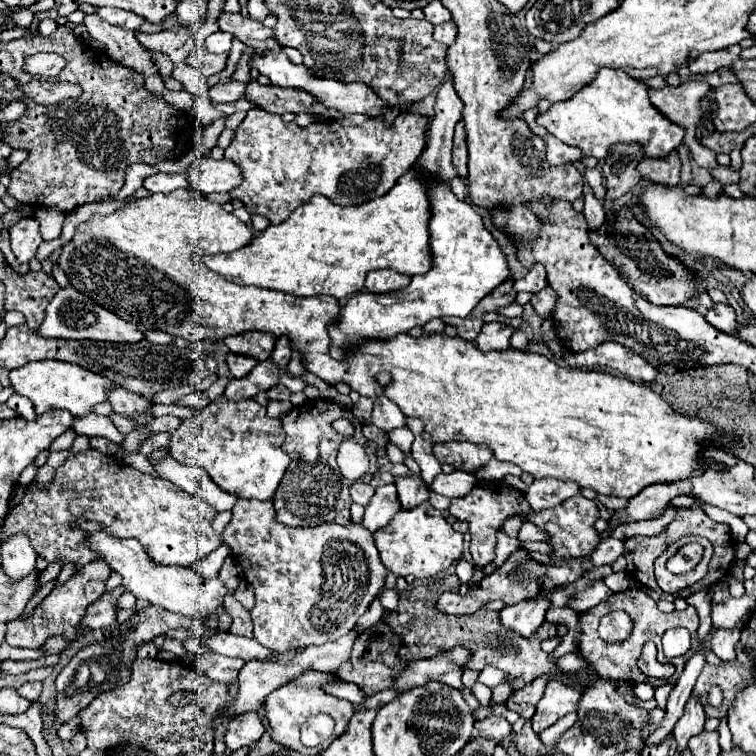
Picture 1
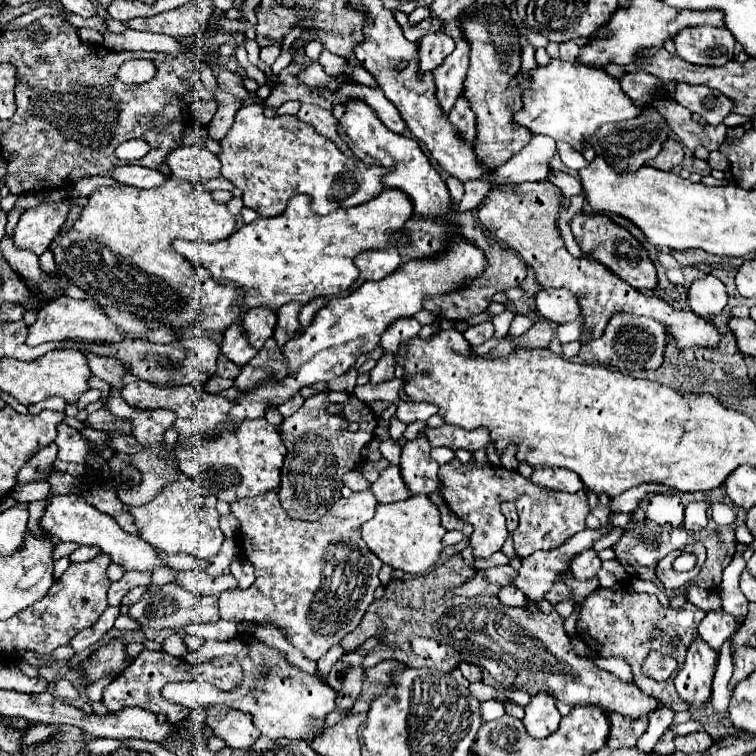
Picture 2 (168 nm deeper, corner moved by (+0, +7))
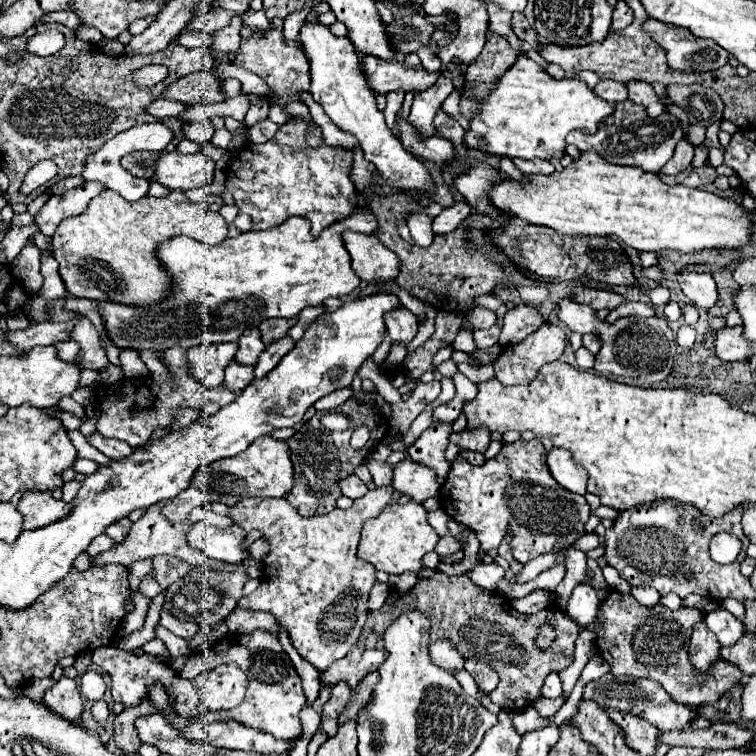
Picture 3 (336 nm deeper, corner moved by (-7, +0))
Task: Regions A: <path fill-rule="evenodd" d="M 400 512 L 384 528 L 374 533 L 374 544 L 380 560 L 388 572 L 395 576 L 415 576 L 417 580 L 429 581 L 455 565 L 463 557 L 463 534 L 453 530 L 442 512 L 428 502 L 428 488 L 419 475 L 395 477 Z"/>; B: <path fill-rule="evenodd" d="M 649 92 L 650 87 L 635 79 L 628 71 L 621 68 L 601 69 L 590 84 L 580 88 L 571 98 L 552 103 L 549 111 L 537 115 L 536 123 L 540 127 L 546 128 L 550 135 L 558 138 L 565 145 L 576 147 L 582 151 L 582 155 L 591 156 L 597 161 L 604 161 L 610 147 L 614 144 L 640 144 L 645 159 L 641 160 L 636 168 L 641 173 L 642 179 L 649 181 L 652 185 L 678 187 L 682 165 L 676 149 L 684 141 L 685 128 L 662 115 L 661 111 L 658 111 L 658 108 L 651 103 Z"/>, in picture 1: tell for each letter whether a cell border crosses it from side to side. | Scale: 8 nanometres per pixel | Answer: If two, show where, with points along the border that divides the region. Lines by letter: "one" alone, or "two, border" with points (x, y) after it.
A: two, border (427, 501), (423, 501), (409, 509), (400, 509)
B: two, border (675, 151), (673, 150), (661, 158), (645, 157)

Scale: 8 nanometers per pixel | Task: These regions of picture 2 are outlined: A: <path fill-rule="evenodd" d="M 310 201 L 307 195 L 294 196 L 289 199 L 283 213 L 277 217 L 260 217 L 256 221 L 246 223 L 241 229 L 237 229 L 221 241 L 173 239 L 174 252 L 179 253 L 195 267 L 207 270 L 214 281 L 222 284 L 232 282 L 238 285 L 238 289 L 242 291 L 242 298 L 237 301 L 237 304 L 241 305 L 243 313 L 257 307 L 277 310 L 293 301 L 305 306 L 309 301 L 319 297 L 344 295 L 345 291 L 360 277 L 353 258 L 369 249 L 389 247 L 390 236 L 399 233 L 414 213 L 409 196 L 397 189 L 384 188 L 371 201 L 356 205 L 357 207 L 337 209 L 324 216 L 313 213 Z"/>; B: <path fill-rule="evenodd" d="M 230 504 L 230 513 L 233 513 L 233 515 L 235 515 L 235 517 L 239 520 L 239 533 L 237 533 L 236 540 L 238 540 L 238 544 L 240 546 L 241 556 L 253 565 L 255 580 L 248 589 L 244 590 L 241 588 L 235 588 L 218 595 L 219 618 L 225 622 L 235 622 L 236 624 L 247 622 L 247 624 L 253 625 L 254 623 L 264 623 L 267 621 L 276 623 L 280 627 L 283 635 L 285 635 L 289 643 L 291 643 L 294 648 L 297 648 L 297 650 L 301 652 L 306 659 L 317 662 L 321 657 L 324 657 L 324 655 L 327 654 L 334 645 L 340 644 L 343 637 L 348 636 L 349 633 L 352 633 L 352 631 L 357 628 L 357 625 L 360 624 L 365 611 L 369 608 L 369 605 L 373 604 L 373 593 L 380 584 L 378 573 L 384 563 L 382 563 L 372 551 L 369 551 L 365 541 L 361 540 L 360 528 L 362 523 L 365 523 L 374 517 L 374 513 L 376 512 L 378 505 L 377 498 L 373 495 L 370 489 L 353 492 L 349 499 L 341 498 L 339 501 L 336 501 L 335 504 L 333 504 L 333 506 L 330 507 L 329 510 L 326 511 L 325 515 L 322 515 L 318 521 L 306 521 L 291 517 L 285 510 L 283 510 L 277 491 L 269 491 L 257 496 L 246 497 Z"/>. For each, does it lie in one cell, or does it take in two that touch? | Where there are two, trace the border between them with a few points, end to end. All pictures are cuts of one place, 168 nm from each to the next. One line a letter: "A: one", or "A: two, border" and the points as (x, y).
A: one
B: one

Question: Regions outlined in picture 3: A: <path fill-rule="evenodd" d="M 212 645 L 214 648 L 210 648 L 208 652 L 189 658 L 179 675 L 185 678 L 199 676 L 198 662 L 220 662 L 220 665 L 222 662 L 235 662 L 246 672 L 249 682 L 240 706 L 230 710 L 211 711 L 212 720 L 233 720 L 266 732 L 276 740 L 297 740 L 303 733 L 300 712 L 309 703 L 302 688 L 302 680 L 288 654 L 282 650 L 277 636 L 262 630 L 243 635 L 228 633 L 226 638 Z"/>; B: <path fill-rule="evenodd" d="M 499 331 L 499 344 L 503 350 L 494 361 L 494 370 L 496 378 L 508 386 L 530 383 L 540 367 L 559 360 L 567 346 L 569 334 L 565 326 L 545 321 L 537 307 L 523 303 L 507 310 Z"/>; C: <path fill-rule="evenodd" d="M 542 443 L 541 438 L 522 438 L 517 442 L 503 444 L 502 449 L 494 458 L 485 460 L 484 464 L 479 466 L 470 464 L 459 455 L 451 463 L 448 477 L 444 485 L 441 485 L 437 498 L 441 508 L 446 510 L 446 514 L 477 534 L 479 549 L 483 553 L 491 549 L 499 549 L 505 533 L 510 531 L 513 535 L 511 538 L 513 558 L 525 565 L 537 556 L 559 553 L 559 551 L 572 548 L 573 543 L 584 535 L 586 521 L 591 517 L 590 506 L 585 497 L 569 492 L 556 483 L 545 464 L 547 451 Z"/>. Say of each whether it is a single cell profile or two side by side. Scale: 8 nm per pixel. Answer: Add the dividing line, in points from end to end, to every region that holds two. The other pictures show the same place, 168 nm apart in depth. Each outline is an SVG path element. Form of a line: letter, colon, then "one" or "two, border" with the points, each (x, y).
A: one
B: two, border (544, 320), (524, 339), (503, 347)
C: one

